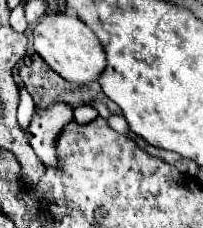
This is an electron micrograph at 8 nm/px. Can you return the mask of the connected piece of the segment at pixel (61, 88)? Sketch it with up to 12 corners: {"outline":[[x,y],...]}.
{"outline":[[38,54],[20,68],[36,110],[66,102],[72,108],[108,102],[98,82],[70,84]]}

